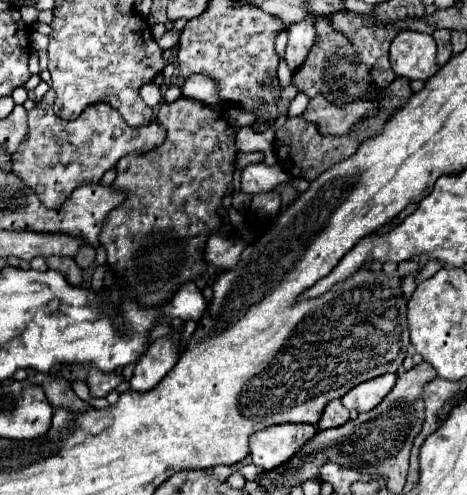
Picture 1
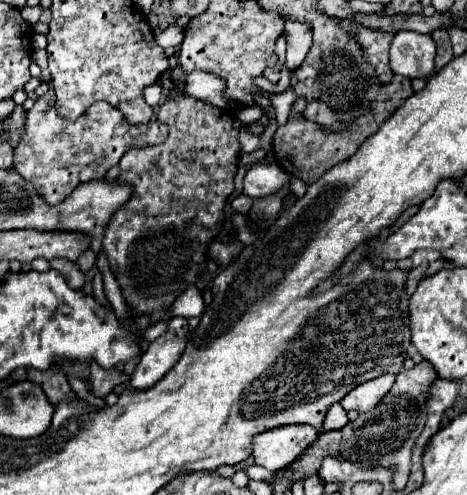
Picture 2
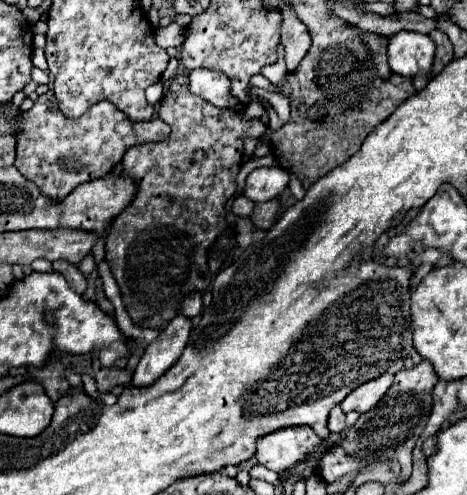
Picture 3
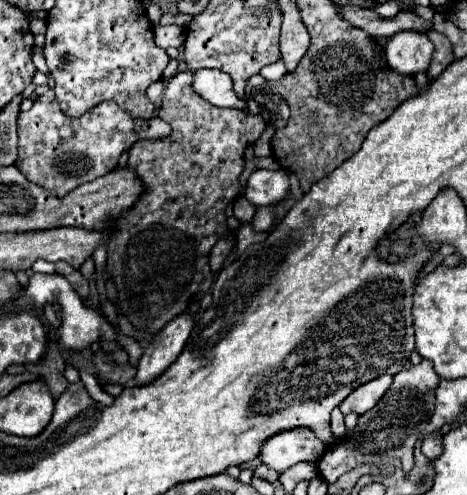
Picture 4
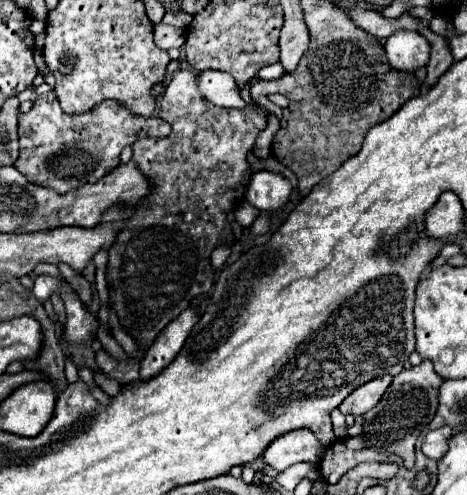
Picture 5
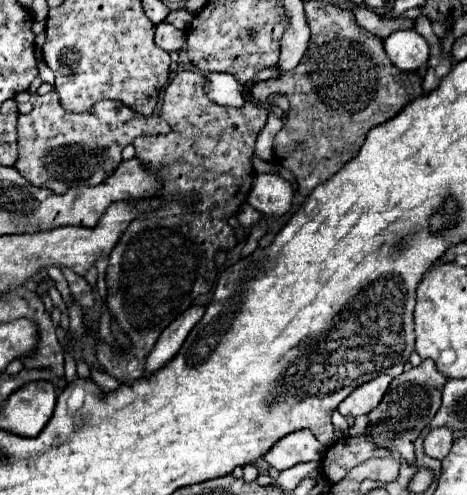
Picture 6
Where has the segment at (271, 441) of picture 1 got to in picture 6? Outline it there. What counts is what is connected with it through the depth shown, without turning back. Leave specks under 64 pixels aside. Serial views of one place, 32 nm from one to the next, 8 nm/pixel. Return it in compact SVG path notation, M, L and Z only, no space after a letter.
M310 430L292 432L292 436L280 438L272 450L264 456L264 460L276 470L288 470L302 462L314 462L324 458L326 448L316 440Z

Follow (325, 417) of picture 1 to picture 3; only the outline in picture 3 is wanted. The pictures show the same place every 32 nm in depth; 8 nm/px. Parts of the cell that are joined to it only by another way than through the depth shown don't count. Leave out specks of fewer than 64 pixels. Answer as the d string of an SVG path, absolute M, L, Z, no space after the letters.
M340 406L332 408L330 420L328 420L328 428L330 428L330 432L342 432L342 430L346 428L346 416L344 416L344 412L340 410Z

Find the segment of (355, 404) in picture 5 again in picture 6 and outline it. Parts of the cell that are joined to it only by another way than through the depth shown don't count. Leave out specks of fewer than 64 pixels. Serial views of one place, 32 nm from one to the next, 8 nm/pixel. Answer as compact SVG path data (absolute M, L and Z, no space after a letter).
M376 376L376 380L370 380L368 384L362 384L356 388L338 408L342 416L360 416L372 412L376 404L380 404L392 376Z

